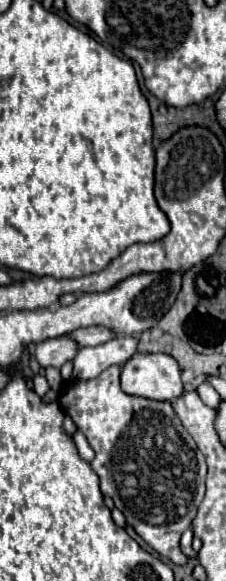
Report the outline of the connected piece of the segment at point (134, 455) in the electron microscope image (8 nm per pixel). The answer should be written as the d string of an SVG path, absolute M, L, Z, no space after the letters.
M112 365L96 379L86 383L74 383L74 391L62 391L60 405L74 419L76 427L86 435L90 447L96 451L92 469L100 477L100 489L112 497L116 509L120 509L134 527L134 531L162 557L168 557L174 565L186 565L188 557L180 551L180 537L190 529L196 517L196 507L204 497L206 459L196 447L192 435L184 429L182 421L174 413L170 401L154 401L146 397L132 397L120 389L120 367Z

